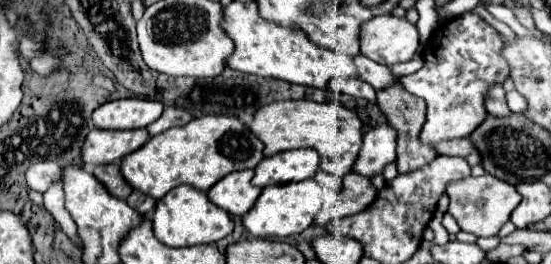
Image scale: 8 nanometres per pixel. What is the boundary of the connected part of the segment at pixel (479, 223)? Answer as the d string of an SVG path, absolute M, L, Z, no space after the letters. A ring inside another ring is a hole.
M481 175L481 177L465 177L455 183L447 185L447 197L449 197L449 209L461 231L473 233L477 237L491 237L497 235L499 229L509 221L511 211L519 205L521 195L517 189L509 183L503 183L501 179L495 179L495 175Z

